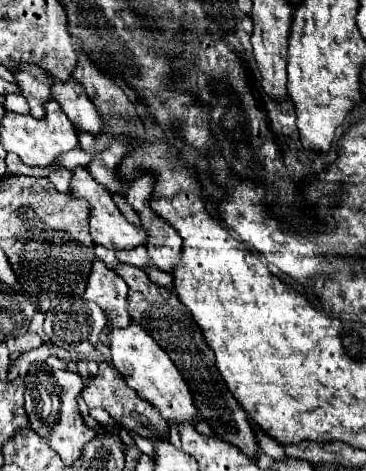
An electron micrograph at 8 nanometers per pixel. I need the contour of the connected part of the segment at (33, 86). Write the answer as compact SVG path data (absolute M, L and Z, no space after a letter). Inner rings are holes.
M24 70L16 72L16 78L18 78L18 84L22 88L24 98L30 104L30 114L34 118L42 120L42 116L46 114L42 110L42 104L46 104L46 100L50 100L50 86L44 84L44 82L40 82L40 80L36 80L32 74L28 74Z

